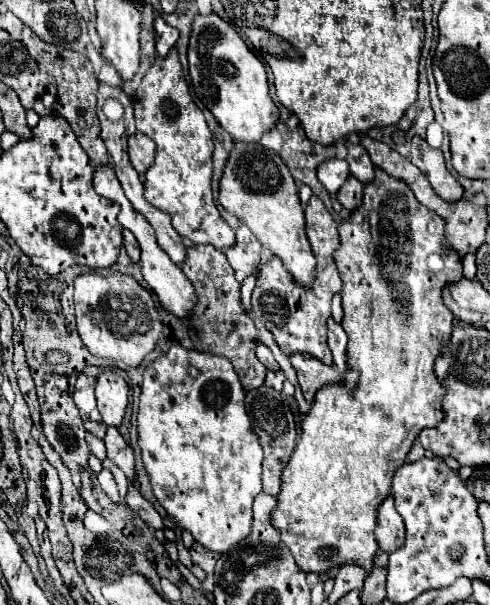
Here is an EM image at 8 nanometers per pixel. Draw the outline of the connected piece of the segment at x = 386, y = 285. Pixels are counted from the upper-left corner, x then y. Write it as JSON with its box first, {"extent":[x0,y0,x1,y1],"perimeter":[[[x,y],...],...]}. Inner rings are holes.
{"extent":[271,167,463,573],"perimeter":[[[375,167],[375,179],[365,183],[365,195],[363,195],[363,205],[357,207],[347,221],[341,223],[339,227],[339,235],[341,235],[341,247],[335,251],[335,261],[339,267],[339,273],[343,275],[343,329],[349,337],[347,343],[347,365],[349,371],[345,371],[343,381],[339,385],[325,385],[317,391],[315,395],[315,403],[311,405],[307,417],[303,419],[301,425],[301,439],[295,447],[295,453],[287,465],[287,471],[283,471],[283,483],[281,483],[281,493],[277,497],[279,505],[277,509],[271,513],[275,527],[279,527],[281,531],[281,539],[283,543],[291,549],[291,553],[295,555],[295,561],[299,563],[299,567],[303,567],[303,571],[309,573],[325,573],[335,565],[341,563],[357,563],[361,565],[367,573],[371,573],[371,565],[373,565],[373,557],[377,553],[377,539],[375,539],[375,529],[377,529],[377,509],[379,505],[391,495],[391,475],[395,471],[395,467],[401,467],[407,459],[407,453],[411,451],[413,443],[419,437],[419,431],[423,431],[425,427],[431,427],[435,423],[439,423],[443,419],[443,399],[445,399],[445,387],[439,383],[433,365],[435,359],[441,355],[441,349],[449,343],[451,331],[453,331],[453,321],[455,315],[451,315],[451,311],[447,311],[445,303],[443,303],[443,289],[455,281],[459,281],[459,277],[463,277],[463,263],[461,257],[457,255],[457,251],[447,249],[445,245],[445,223],[443,219],[439,219],[433,211],[429,211],[427,207],[423,207],[411,187],[403,181],[403,179],[395,179],[389,173],[385,173],[381,167]],[[431,253],[437,253],[443,259],[443,269],[439,273],[429,271],[427,265],[427,257]]]}

